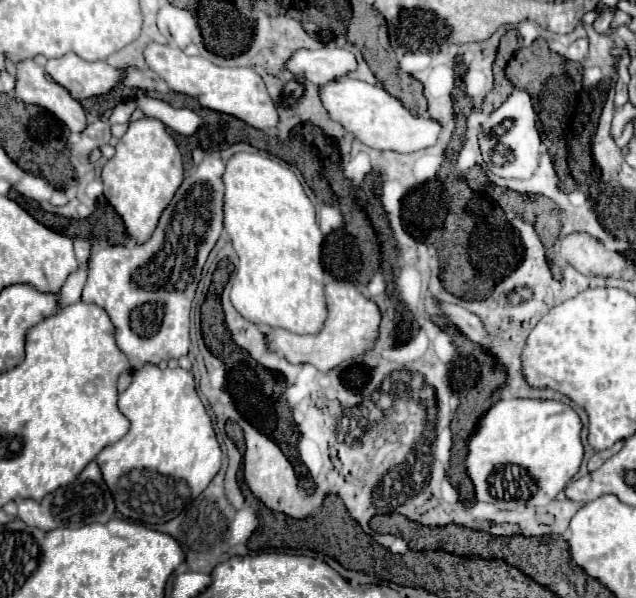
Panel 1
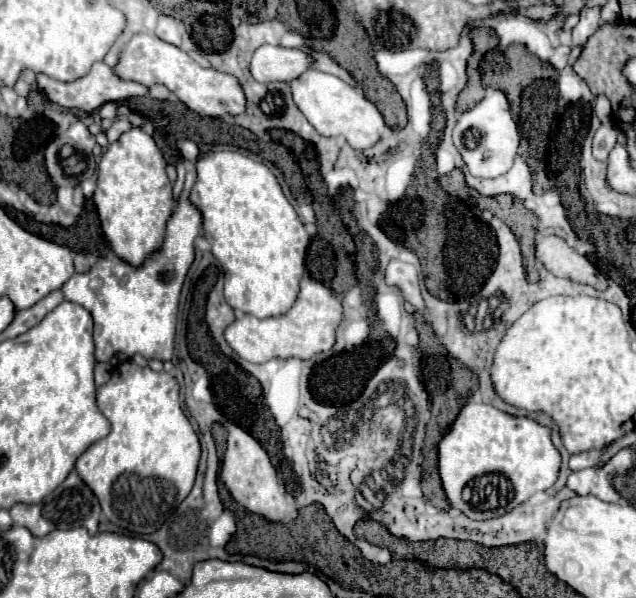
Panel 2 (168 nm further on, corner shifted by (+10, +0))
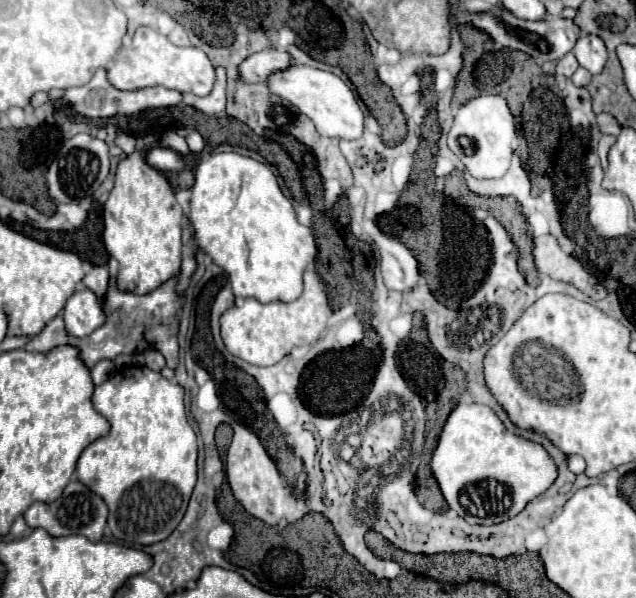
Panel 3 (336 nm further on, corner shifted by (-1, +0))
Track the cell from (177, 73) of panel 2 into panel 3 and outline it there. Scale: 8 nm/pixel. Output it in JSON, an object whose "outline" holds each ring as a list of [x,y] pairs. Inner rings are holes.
{"outline":[[[141,27],[133,35],[131,47],[123,49],[117,53],[113,63],[107,67],[107,77],[109,81],[121,89],[121,91],[135,91],[143,87],[153,87],[153,85],[163,85],[167,89],[175,91],[191,91],[195,95],[209,95],[213,85],[215,85],[215,69],[209,61],[209,57],[197,49],[197,47],[177,47],[173,45],[165,35]]]}

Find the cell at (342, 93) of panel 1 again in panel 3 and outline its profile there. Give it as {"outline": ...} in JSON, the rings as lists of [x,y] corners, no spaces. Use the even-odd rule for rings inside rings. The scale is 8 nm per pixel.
{"outline":[[[293,65],[285,71],[273,73],[267,81],[271,93],[287,99],[289,103],[297,105],[301,113],[305,113],[317,127],[317,131],[325,137],[337,139],[359,139],[363,135],[363,109],[359,105],[357,95],[353,93],[351,85],[345,83],[331,71],[321,71],[309,65]]]}

